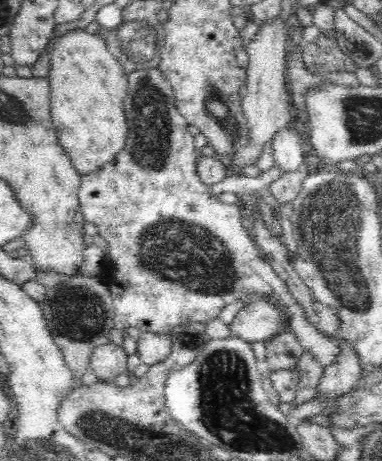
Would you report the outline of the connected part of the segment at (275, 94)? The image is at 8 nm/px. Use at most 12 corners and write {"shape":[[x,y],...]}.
{"shape":[[282,20],[247,47],[248,139],[231,154],[227,177],[256,166],[265,146],[292,123],[285,90]]}

